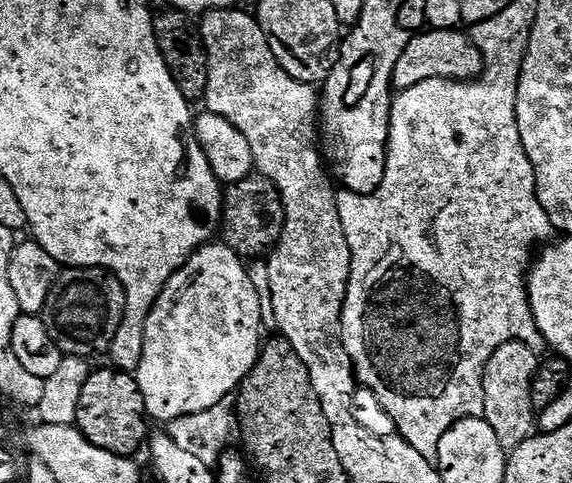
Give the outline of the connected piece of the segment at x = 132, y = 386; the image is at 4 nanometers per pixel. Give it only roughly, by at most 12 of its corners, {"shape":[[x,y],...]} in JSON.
{"shape":[[92,371],[75,424],[93,446],[134,457],[149,436],[132,373]]}

